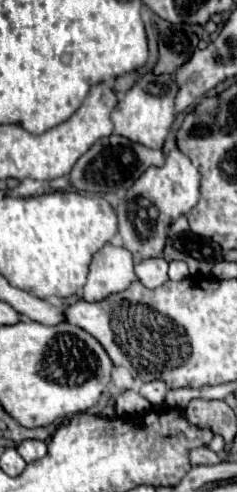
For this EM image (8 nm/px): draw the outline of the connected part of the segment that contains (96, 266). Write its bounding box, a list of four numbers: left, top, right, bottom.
[83,243,135,301]

